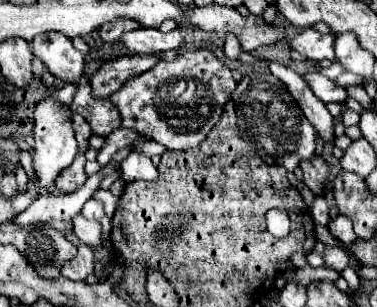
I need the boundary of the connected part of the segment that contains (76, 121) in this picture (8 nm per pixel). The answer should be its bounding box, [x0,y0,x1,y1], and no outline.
[71,115,91,139]

